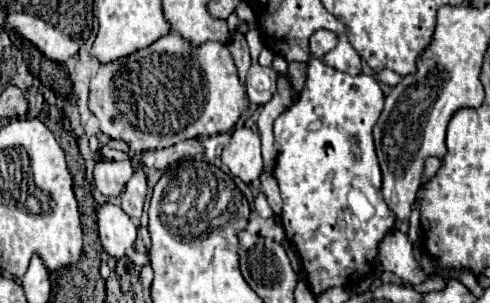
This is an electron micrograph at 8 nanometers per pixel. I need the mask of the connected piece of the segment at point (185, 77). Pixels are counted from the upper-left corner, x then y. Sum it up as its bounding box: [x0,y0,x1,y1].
[88,32,246,152]

